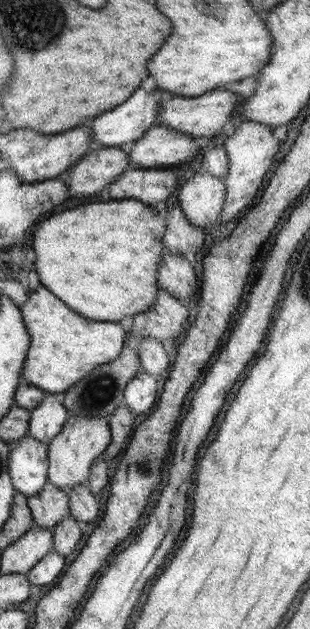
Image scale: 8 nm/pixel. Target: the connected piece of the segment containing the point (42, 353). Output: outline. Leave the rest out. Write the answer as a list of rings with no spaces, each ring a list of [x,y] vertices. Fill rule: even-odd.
[[[45,287],[29,293],[27,301],[19,309],[31,337],[31,347],[23,363],[23,377],[37,389],[63,393],[97,366],[116,360],[125,346],[127,332],[119,323],[96,321],[77,315],[76,311],[69,309]]]

